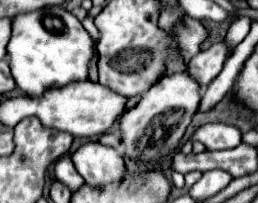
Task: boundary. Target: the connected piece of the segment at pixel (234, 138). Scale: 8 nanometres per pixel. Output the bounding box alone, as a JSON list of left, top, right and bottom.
[192,124,240,150]

